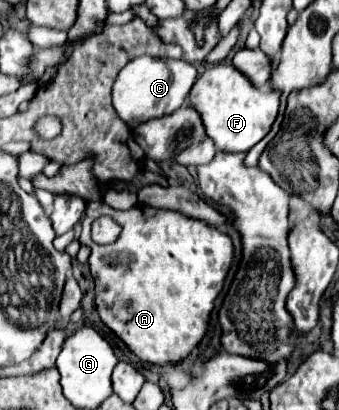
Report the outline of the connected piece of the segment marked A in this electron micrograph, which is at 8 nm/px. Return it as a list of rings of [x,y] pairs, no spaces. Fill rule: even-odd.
[[[98,199],[90,201],[86,207],[80,243],[92,249],[90,271],[96,281],[96,307],[100,317],[104,325],[132,349],[132,353],[150,363],[176,363],[202,341],[214,309],[214,299],[222,291],[226,271],[234,259],[234,247],[226,233],[178,211],[156,209],[152,205],[136,205],[128,211],[116,211]],[[100,215],[110,215],[122,227],[120,237],[112,245],[96,245],[90,237],[90,223]]]

